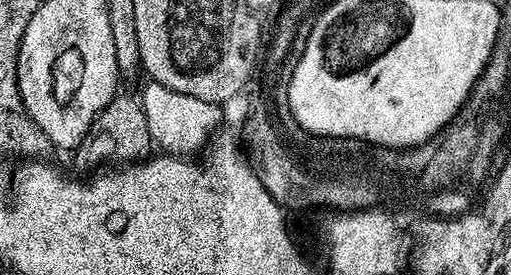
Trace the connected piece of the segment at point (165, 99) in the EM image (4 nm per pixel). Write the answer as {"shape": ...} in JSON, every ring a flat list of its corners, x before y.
{"shape":[[150,80,148,84,139,92,139,100,147,115,150,142,169,155,189,155,192,154,189,153,192,149,204,150,207,142,214,136,213,128,221,121,222,106,195,99,195,95,171,91,171,87,163,87,155,80]]}

